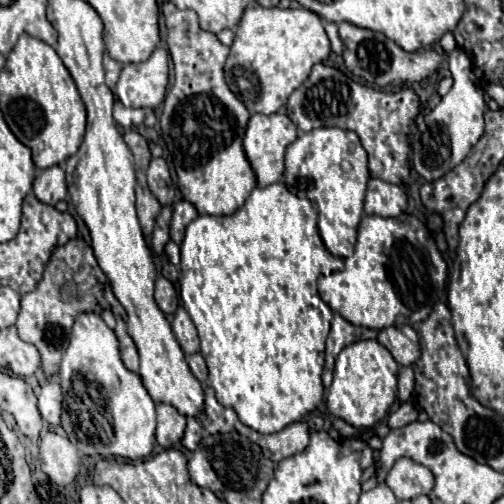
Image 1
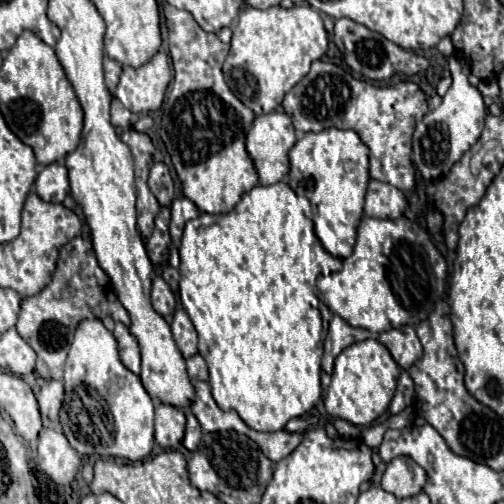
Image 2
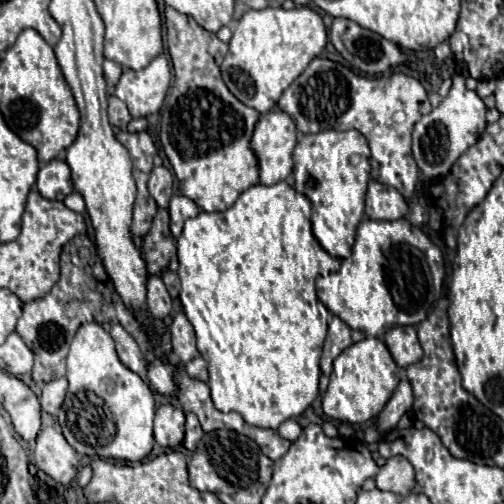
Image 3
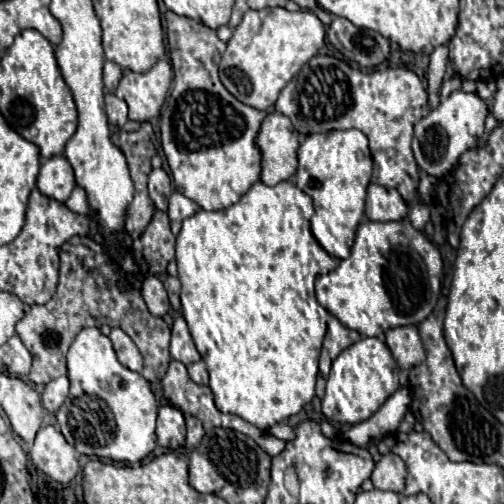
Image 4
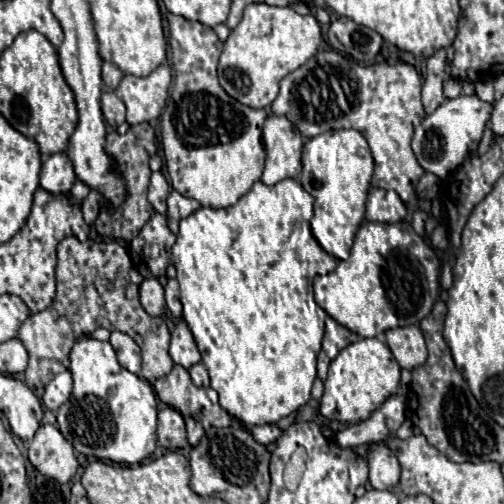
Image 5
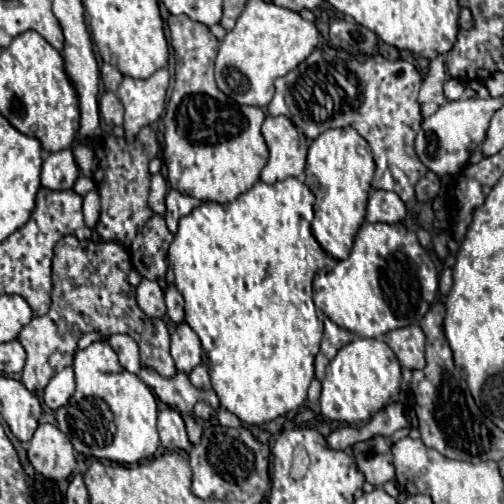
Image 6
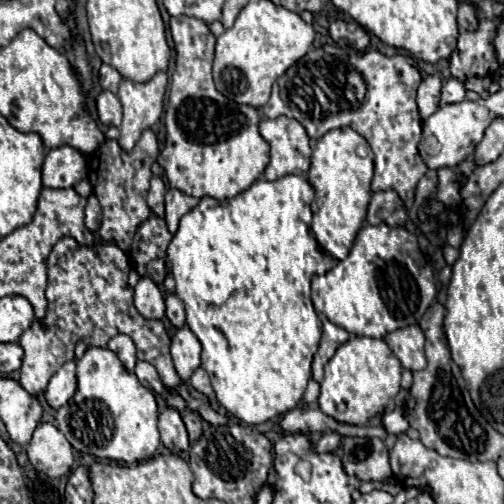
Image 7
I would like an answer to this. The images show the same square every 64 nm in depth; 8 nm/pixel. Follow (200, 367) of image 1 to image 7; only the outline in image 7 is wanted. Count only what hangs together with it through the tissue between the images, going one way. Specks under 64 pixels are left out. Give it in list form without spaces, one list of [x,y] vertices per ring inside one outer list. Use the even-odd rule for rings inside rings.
[[[204,368],[194,370],[194,374],[192,374],[192,378],[190,378],[190,384],[192,384],[194,390],[198,390],[200,394],[208,396],[210,402],[214,402],[214,390],[212,390],[212,386],[210,386],[210,378],[208,378],[208,372],[206,372]]]

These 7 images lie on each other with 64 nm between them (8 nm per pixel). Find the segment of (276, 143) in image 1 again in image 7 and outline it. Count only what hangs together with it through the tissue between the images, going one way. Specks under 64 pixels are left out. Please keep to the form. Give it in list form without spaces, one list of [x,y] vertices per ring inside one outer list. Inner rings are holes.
[[[278,116],[260,122],[260,134],[270,144],[270,164],[264,172],[266,180],[286,174],[306,174],[310,168],[312,146],[304,126],[298,120]]]

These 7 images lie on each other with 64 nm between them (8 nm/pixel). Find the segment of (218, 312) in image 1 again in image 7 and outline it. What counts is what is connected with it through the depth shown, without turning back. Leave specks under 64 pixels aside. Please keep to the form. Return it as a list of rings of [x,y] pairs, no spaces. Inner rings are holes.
[[[296,174],[282,176],[274,182],[260,178],[230,200],[204,196],[196,208],[182,216],[180,228],[168,246],[176,294],[186,306],[186,324],[202,344],[202,368],[210,376],[218,402],[246,424],[260,424],[296,408],[312,376],[310,364],[318,350],[322,324],[310,300],[308,278],[324,274],[336,264],[320,248],[311,230],[310,202],[314,196],[312,184]]]

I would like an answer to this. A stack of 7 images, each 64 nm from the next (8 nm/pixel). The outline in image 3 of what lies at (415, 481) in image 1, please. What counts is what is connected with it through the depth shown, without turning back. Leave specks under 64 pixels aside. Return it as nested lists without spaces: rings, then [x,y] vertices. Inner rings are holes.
[[[392,456],[378,470],[374,480],[378,490],[388,490],[398,496],[406,496],[412,492],[412,480],[414,480],[412,464],[408,464],[408,460],[404,460],[402,456]]]

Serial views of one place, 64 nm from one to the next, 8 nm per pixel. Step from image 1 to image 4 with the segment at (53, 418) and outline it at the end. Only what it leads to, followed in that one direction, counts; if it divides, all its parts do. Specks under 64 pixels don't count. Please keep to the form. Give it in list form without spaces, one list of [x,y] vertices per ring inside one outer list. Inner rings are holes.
[[[60,376],[52,382],[48,382],[44,386],[44,392],[42,392],[42,404],[48,412],[56,412],[62,402],[66,400],[68,396],[68,388],[70,388],[70,382],[68,382],[68,376]]]

